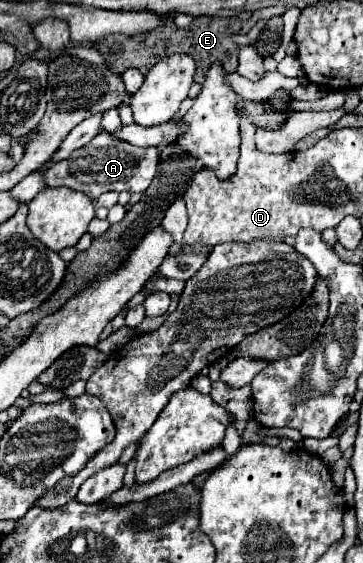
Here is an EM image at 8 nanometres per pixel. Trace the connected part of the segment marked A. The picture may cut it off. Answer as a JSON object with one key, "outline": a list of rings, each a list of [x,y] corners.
{"outline":[[[112,137],[110,147],[94,147],[92,143],[76,149],[66,161],[58,161],[44,171],[44,181],[48,187],[70,187],[86,193],[90,199],[100,197],[106,191],[132,191],[142,193],[148,189],[152,177],[156,175],[160,151],[156,147],[134,147],[126,141]]]}

